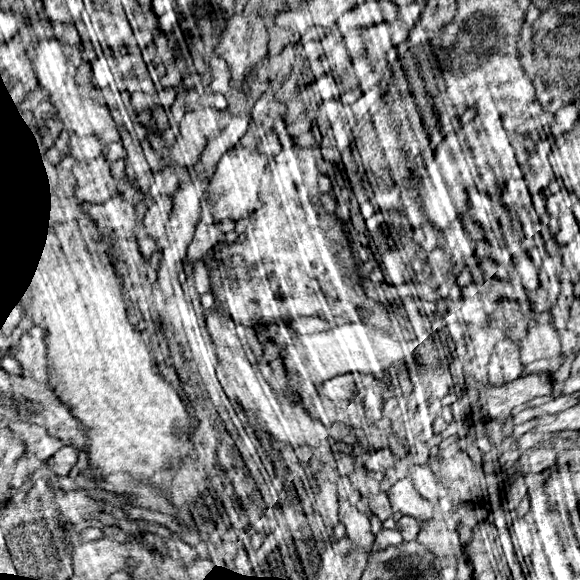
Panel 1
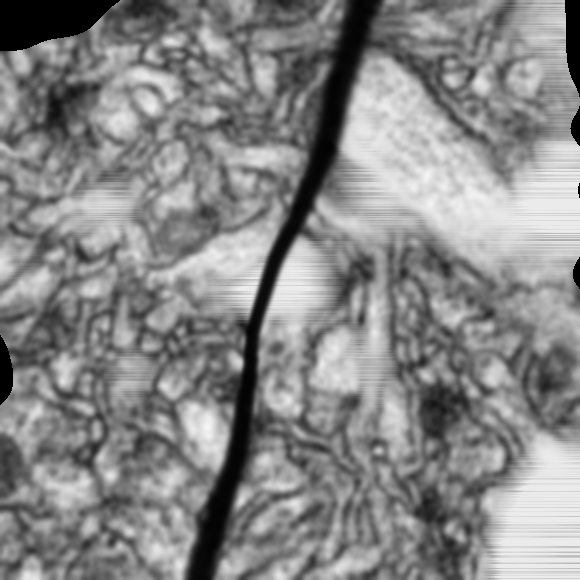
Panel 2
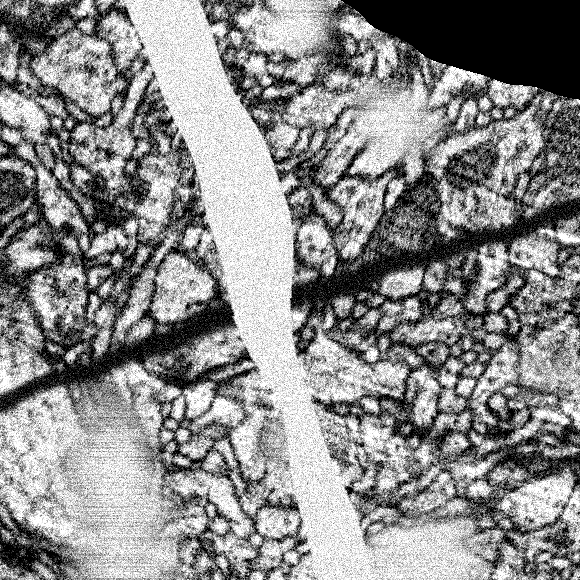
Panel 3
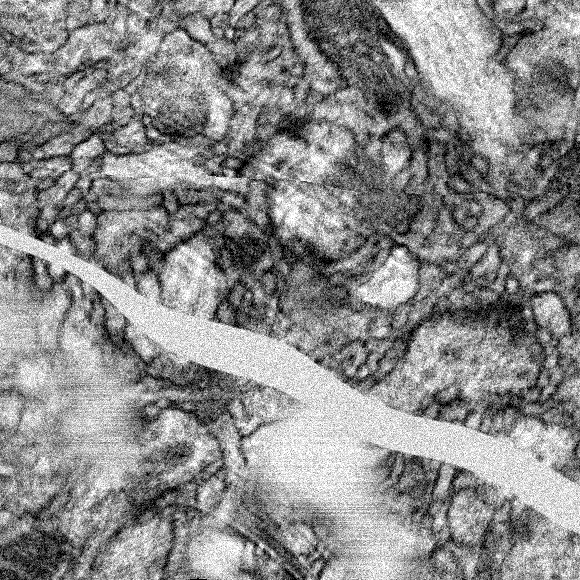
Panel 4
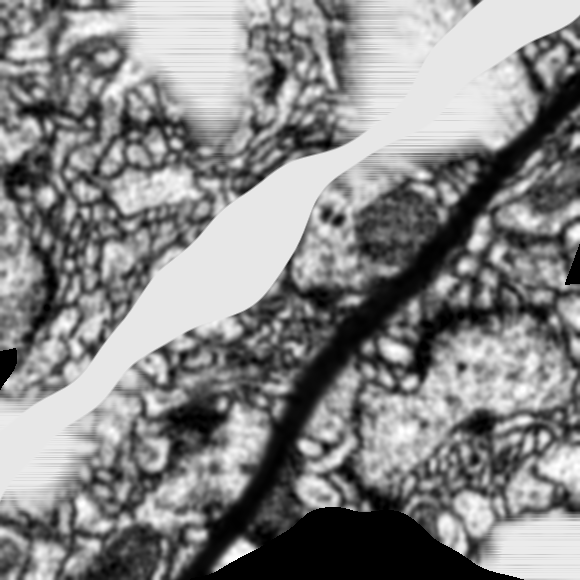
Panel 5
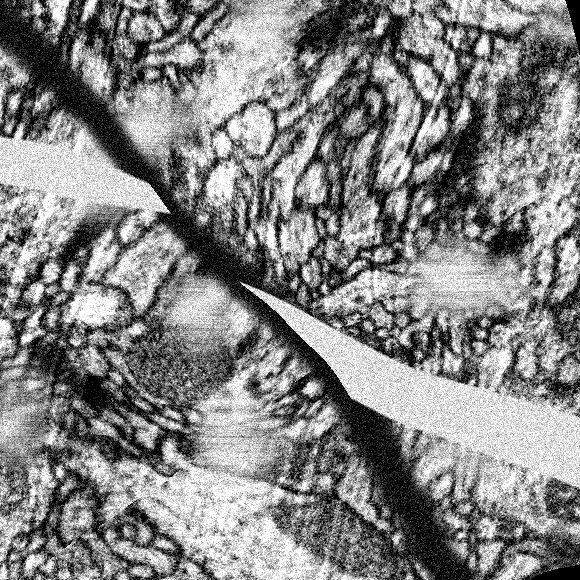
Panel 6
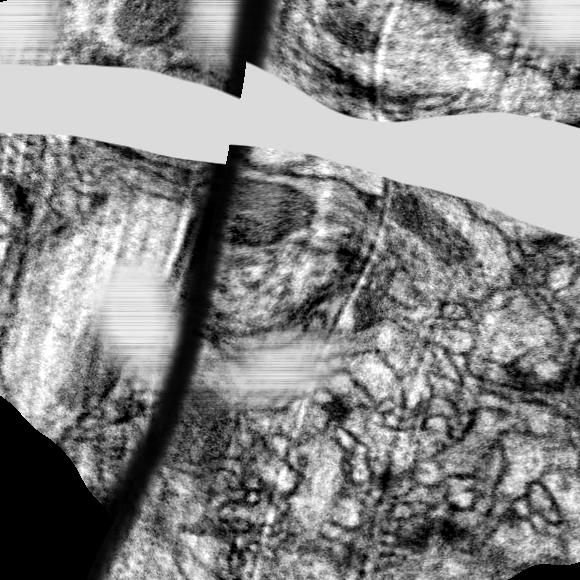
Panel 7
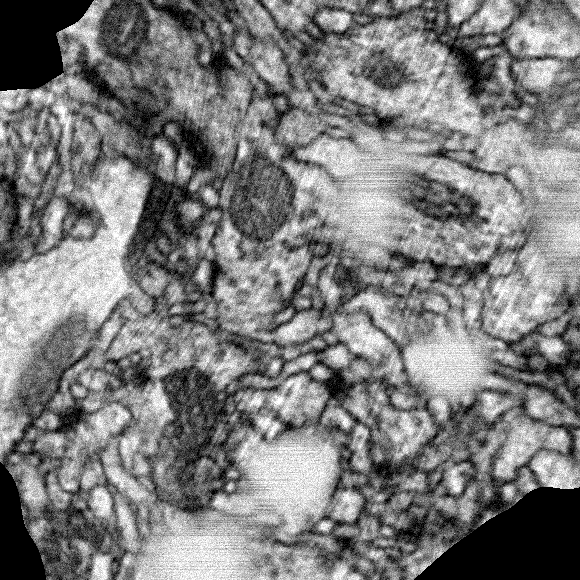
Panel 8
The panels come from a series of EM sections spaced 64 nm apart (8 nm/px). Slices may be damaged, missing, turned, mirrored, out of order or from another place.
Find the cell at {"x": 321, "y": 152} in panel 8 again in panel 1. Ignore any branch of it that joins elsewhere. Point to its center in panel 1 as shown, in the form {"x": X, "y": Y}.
{"x": 232, "y": 193}

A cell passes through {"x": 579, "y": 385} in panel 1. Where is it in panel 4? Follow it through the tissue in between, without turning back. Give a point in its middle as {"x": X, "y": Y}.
{"x": 42, "y": 108}

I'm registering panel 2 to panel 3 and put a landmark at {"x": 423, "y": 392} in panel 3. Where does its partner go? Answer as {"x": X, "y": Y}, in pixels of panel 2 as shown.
{"x": 126, "y": 323}

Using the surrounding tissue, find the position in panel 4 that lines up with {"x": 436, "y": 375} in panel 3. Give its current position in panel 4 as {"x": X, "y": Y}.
{"x": 112, "y": 184}

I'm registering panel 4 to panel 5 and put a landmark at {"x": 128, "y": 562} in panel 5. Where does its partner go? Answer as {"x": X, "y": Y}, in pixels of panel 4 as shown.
{"x": 24, "y": 566}

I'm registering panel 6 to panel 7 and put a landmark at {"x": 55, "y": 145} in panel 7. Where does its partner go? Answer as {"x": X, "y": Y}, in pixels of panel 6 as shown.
{"x": 76, "y": 552}

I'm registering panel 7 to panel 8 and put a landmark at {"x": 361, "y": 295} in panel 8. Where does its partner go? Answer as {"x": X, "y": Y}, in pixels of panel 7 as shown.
{"x": 375, "y": 327}

